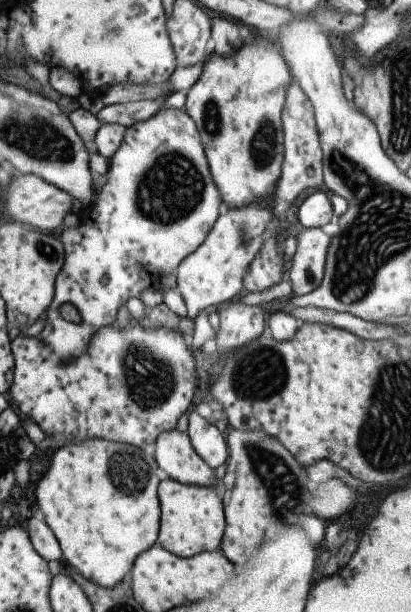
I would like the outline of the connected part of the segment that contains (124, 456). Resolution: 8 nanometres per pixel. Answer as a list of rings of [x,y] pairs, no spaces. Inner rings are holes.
[[[84,439],[54,451],[50,467],[40,477],[34,495],[38,516],[54,534],[64,566],[103,588],[111,588],[128,575],[136,555],[157,541],[160,513],[157,485],[160,479],[154,473],[156,468],[155,459],[144,454],[139,447],[102,439]]]

